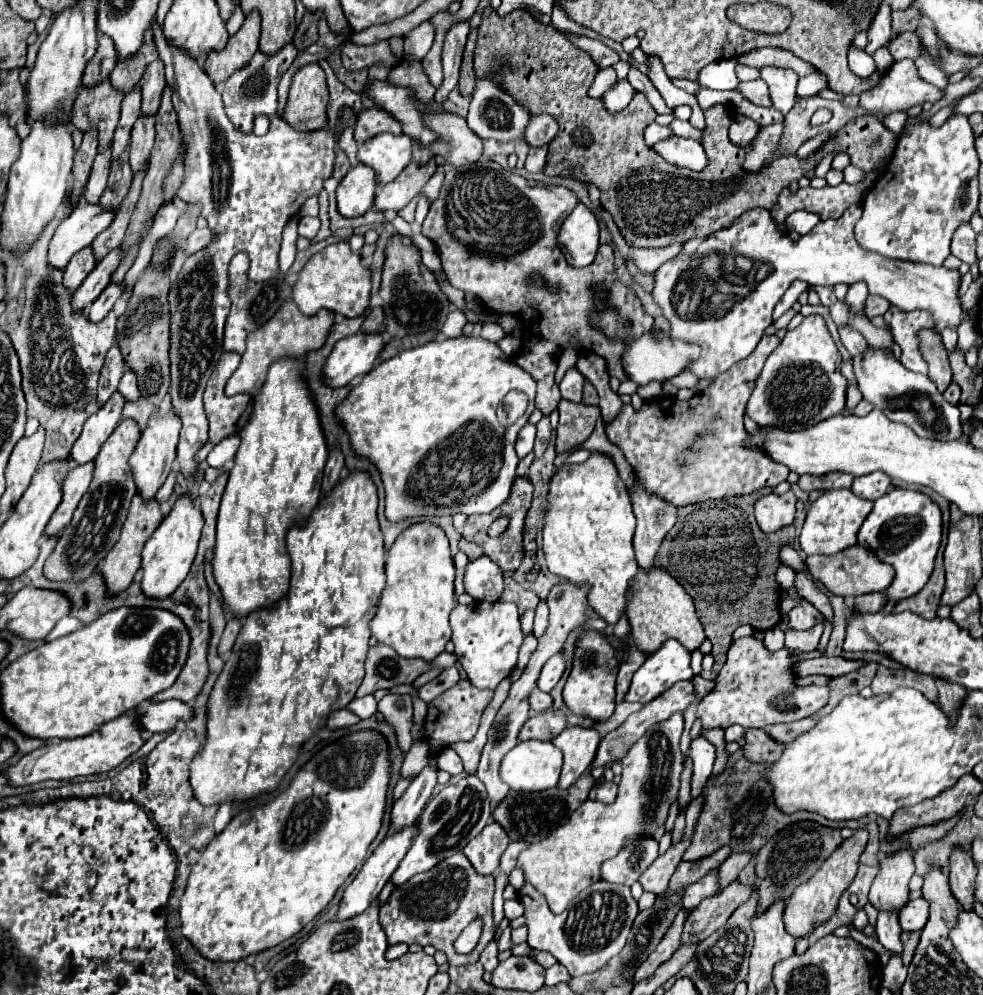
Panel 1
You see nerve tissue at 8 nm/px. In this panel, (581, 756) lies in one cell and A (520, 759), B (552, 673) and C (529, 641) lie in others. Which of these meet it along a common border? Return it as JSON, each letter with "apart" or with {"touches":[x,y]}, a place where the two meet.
{"A":{"touches":[562,760]},"B":"apart","C":"apart"}

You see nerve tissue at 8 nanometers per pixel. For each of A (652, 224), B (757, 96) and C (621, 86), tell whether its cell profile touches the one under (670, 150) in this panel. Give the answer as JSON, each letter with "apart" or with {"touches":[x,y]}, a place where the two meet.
{"A":{"touches":[681,167]},"B":"apart","C":"apart"}

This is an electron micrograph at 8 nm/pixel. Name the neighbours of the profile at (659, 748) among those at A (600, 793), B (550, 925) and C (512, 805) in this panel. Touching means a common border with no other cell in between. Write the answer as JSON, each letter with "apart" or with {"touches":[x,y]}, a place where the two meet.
{"A":{"touches":[603,801]},"B":{"touches":[546,899]},"C":{"touches":[562,824]}}

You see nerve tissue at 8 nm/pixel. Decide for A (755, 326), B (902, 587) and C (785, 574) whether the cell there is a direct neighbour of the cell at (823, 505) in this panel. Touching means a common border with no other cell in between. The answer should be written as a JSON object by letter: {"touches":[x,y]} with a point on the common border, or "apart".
{"A":"apart","B":{"touches":[862,522]},"C":"apart"}

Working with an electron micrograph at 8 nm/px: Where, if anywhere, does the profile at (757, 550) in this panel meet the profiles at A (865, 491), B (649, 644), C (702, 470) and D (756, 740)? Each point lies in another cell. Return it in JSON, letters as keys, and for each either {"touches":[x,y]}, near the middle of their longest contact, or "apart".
{"A":"apart","B":{"touches":[687,594]},"C":{"touches":[721,499]},"D":"apart"}

